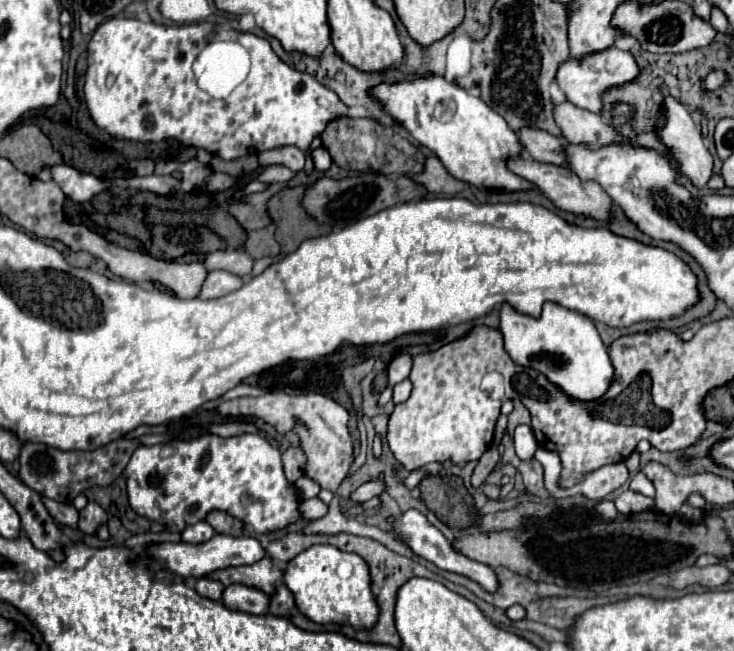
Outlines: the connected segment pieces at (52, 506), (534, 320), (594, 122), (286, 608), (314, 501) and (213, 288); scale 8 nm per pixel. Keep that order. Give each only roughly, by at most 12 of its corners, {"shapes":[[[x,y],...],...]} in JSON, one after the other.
{"shapes":[[[42,499],[50,515],[72,529],[78,529],[78,511]],[[546,301],[502,303],[504,347],[570,397],[606,393],[614,369],[592,319]],[[572,103],[554,117],[566,141],[600,149],[624,137],[600,115]],[[282,583],[270,601],[270,613],[290,617],[296,609],[290,589]],[[320,497],[302,501],[304,519],[320,519],[328,505]],[[210,271],[200,299],[224,297],[244,283],[228,271]]]}

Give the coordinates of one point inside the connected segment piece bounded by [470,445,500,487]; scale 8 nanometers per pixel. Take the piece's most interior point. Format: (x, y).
(487, 462)

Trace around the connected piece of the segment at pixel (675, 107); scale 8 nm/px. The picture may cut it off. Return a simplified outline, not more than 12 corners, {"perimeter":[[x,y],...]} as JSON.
{"perimeter":[[664,95],[656,137],[698,189],[712,155],[692,113]]}

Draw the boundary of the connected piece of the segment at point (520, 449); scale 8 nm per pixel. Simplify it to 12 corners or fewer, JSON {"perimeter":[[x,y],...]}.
{"perimeter":[[518,425],[514,431],[516,455],[532,461],[538,443],[530,425]]}

